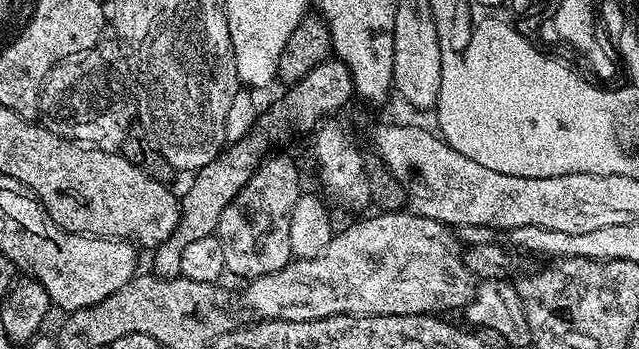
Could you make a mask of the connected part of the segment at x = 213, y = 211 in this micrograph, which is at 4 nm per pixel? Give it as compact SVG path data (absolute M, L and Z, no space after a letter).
M257 133L244 136L240 141L229 144L217 159L204 165L199 171L193 172L190 188L180 195L180 210L178 224L174 232L168 236L159 247L153 248L154 267L153 274L161 279L176 279L182 274L180 269L180 253L188 249L192 241L200 241L200 237L208 237L218 230L220 213L240 193L240 189L258 169L266 151L266 139Z

